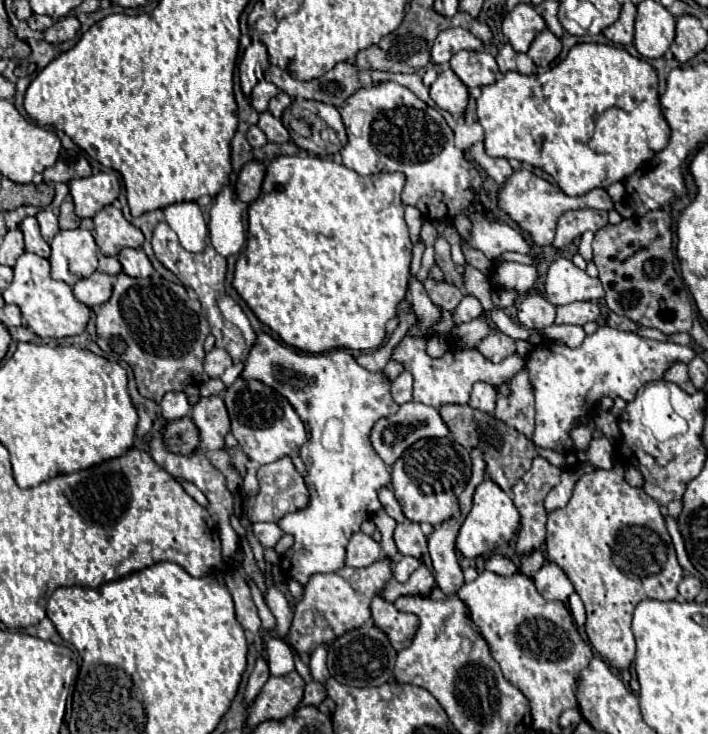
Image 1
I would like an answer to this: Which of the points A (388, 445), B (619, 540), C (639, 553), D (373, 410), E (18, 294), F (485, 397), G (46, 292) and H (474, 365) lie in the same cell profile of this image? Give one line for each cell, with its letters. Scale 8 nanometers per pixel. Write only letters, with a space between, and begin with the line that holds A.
A
B C
D
E G
F
H

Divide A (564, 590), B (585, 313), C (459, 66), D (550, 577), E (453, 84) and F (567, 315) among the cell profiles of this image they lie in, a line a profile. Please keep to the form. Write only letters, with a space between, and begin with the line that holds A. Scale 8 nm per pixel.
A D
B F
C
E

